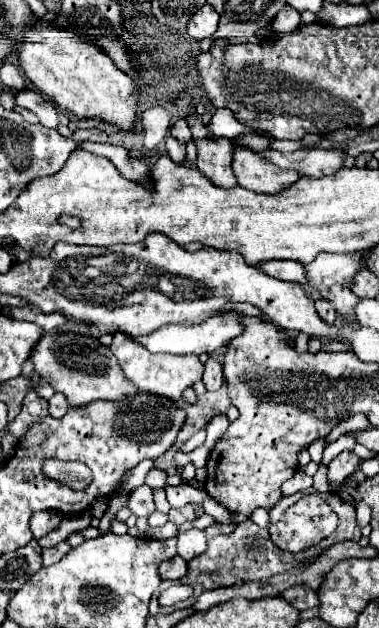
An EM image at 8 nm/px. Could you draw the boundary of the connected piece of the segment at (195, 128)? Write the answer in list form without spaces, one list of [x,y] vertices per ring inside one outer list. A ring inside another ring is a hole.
[[[187,118],[193,140],[197,144],[197,170],[203,172],[219,188],[235,188],[233,176],[233,142],[227,138],[215,138],[199,118]]]

